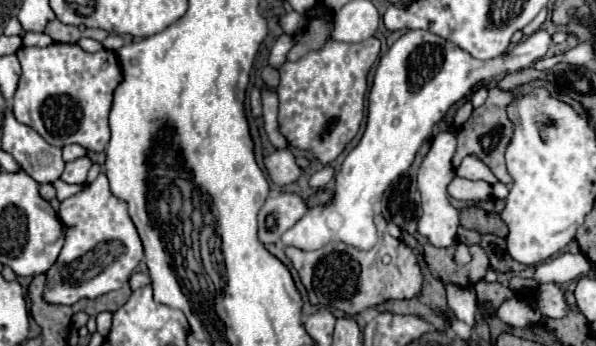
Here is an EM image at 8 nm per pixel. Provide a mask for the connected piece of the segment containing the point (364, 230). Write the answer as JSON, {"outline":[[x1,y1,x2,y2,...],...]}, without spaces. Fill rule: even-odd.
{"outline":[[540,29,498,59,478,61,434,33,404,33,378,63,374,85,367,98,366,129,360,143,346,155,340,171,336,173,332,203,310,209,292,229,282,235,282,243,296,249,314,251,330,241,342,241,346,245,354,245,356,249,370,251,378,243,374,199,382,197,390,183,412,165,418,149,430,137,434,125,446,115,450,105,460,101,484,79,496,79,498,75,532,67,538,59,546,57,552,45,552,37]]}

